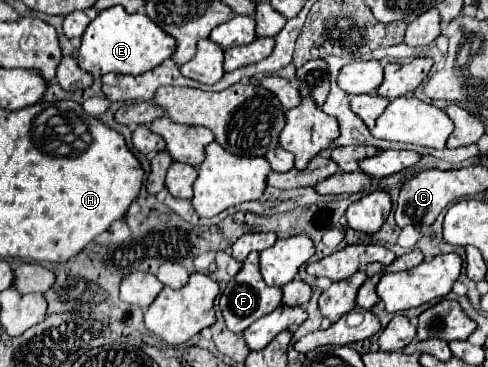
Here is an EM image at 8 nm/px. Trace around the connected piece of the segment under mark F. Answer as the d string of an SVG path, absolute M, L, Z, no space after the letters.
M251 252L245 258L243 268L237 272L235 278L229 280L229 284L221 292L221 300L219 300L219 306L221 306L225 324L235 334L241 334L249 324L253 324L261 316L273 312L279 304L281 304L281 288L271 288L271 286L265 284L263 276L259 272L259 254L257 252Z

